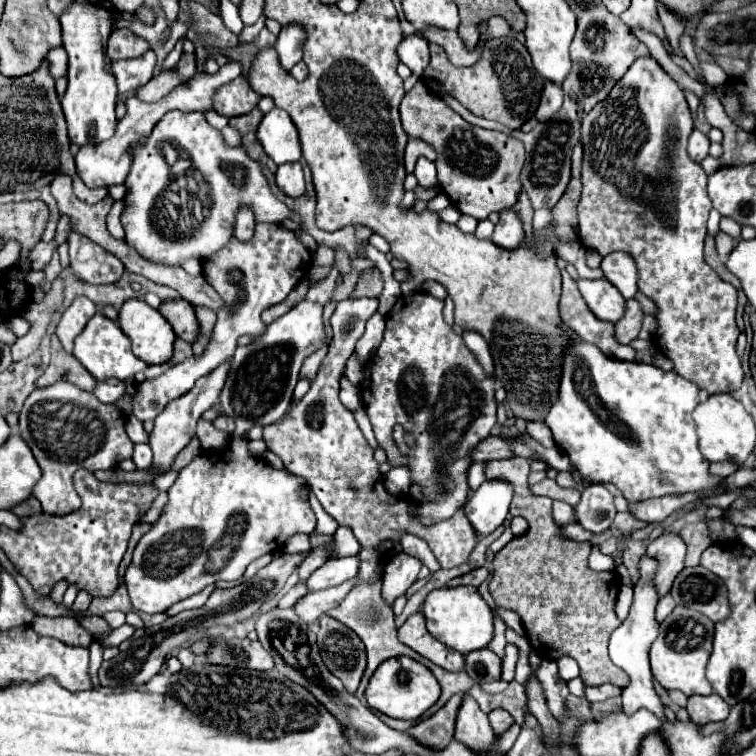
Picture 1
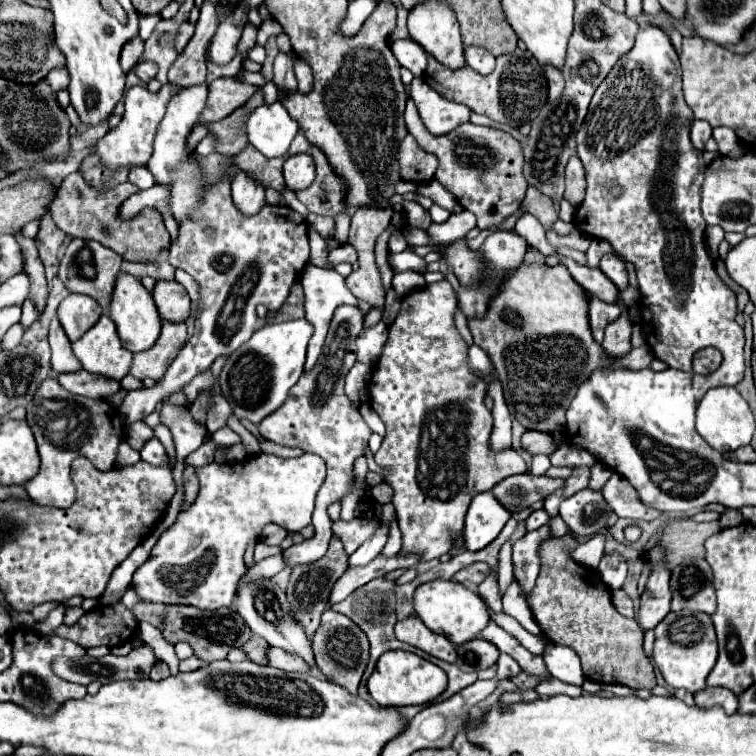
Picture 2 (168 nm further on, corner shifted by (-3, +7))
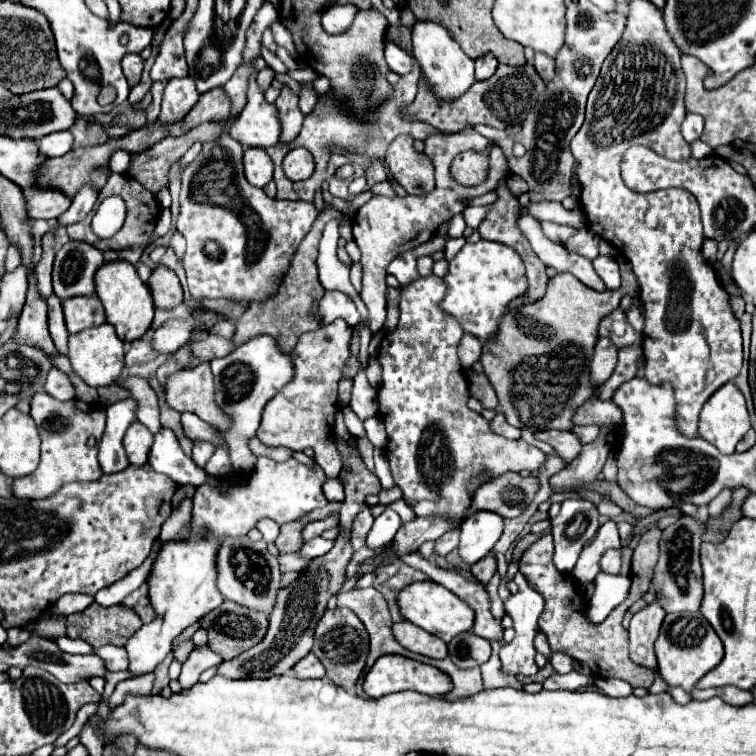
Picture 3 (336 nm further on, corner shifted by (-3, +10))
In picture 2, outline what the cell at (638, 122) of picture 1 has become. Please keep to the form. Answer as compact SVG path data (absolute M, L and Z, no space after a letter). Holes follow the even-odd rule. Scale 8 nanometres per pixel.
M657 26L641 28L633 52L627 52L615 64L593 94L585 124L577 132L577 156L585 168L587 194L577 208L575 224L579 224L585 234L607 240L615 254L635 266L643 296L645 336L655 358L667 362L671 368L693 374L691 360L697 350L713 346L723 354L723 362L715 372L709 376L693 374L693 392L695 398L701 400L709 388L737 386L743 380L745 338L743 328L735 322L737 296L715 272L705 246L707 224L701 216L701 184L707 164L701 162L701 152L695 150L689 140L691 122L693 112L683 98L679 58L669 38Z

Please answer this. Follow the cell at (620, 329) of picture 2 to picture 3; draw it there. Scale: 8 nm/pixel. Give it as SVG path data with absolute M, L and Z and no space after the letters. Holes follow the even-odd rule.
M599 339L597 345L595 345L595 353L593 353L593 359L591 359L591 365L589 365L589 375L591 375L591 381L593 381L593 387L601 387L613 373L617 365L617 349L615 345L611 345L609 339Z

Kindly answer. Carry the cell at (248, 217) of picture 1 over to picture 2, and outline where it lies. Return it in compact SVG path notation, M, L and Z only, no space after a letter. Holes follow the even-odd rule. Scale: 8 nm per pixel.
M237 172L231 180L231 196L239 212L247 218L255 216L265 206L265 188L247 172Z

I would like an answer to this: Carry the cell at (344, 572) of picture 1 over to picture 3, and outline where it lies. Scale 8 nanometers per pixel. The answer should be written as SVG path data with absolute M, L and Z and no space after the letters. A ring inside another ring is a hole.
M385 509L373 523L373 529L367 535L367 547L379 549L385 547L385 543L393 541L397 529L401 525L401 517L393 509Z

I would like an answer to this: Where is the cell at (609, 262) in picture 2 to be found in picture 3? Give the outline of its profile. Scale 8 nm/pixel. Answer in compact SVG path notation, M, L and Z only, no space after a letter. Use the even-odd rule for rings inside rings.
M597 255L593 259L593 269L603 279L607 289L619 289L621 275L619 275L619 265L617 265L617 261L613 257L609 257L609 255Z

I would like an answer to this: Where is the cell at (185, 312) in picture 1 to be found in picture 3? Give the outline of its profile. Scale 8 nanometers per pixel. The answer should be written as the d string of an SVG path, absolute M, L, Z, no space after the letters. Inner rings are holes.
M157 265L147 281L147 287L155 301L155 307L159 309L173 309L183 303L183 289L179 277L169 267Z

